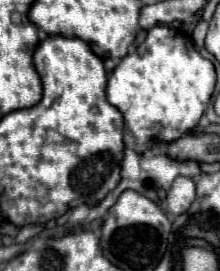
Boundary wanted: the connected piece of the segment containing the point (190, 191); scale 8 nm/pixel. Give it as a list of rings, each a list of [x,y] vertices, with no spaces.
[[[178,176],[174,180],[174,184],[168,190],[166,196],[166,210],[174,216],[186,212],[190,208],[190,204],[194,202],[196,190],[194,190],[194,180],[186,178],[186,176]]]

